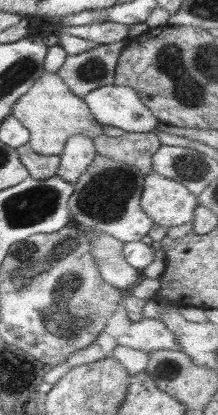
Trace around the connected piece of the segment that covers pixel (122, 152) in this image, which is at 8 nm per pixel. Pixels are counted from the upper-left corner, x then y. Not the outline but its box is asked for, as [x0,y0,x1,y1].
[93,132,161,175]

